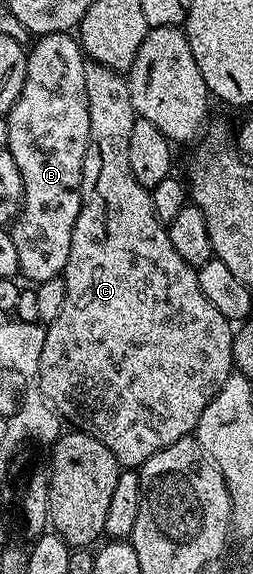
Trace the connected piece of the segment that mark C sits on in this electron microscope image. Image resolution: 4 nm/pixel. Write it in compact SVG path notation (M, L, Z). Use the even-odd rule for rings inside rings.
M94 60L85 61L85 96L89 96L89 144L85 148L85 164L83 165L83 183L81 184L81 208L77 212L77 224L73 224L73 240L69 244L69 260L65 264L61 277L65 280L65 304L58 314L57 320L53 320L46 327L47 335L45 336L45 348L41 352L41 364L39 365L39 387L41 392L46 396L48 402L51 403L52 410L59 415L60 419L72 422L72 427L78 428L84 434L91 434L97 440L101 440L101 444L105 444L105 448L109 448L109 452L113 452L113 456L119 461L120 467L138 468L143 465L145 460L149 460L149 456L153 456L157 452L161 452L161 448L169 448L169 444L173 444L177 440L194 435L195 425L201 420L201 412L205 412L205 408L209 404L209 400L213 400L213 396L223 387L225 380L233 372L231 361L233 360L233 323L225 316L221 316L221 312L217 312L217 308L213 308L213 304L209 304L209 300L205 300L205 292L201 292L201 284L199 283L199 275L196 267L190 266L185 260L181 260L177 248L173 248L173 240L169 240L166 225L157 220L157 212L153 212L153 200L151 199L150 189L141 184L137 184L137 176L133 176L133 167L129 165L129 135L133 132L133 124L137 117L133 108L133 96L131 95L130 81L120 71L111 70L103 65L102 62Z

